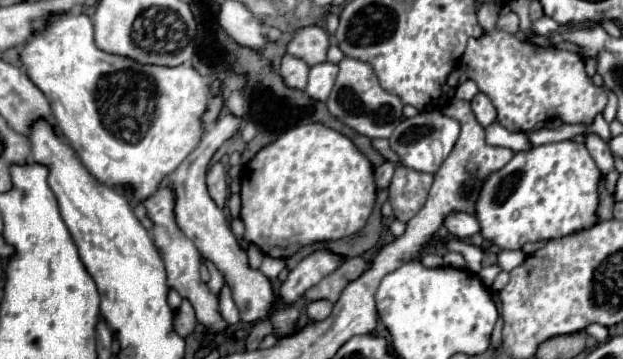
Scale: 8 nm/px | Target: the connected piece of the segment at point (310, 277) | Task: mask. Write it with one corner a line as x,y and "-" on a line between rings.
315,251
309,257
305,257
287,277
287,281
279,289
279,301
285,305
291,305
299,301
307,289
317,285
323,277
327,277
331,271
335,271
343,259
339,255
333,255
331,251

